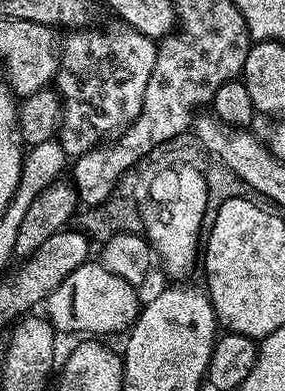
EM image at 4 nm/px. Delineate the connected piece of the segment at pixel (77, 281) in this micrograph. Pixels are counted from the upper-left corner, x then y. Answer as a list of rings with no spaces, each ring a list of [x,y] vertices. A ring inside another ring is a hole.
[[[99,261],[79,265],[55,293],[51,293],[43,304],[44,314],[53,325],[54,332],[70,331],[81,337],[105,337],[116,331],[128,332],[141,314],[142,300],[137,300],[138,288],[132,287],[123,277],[115,277]],[[46,311],[46,312],[45,312]]]

